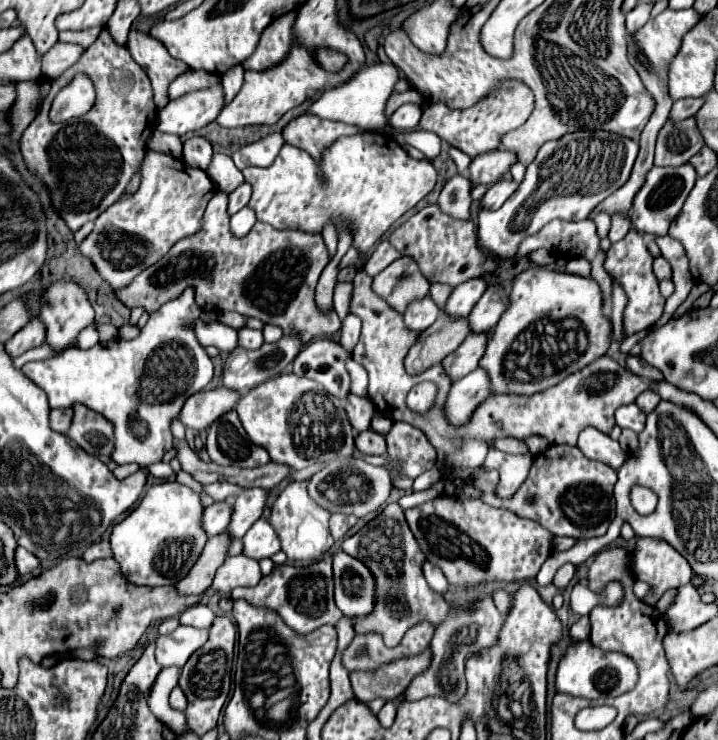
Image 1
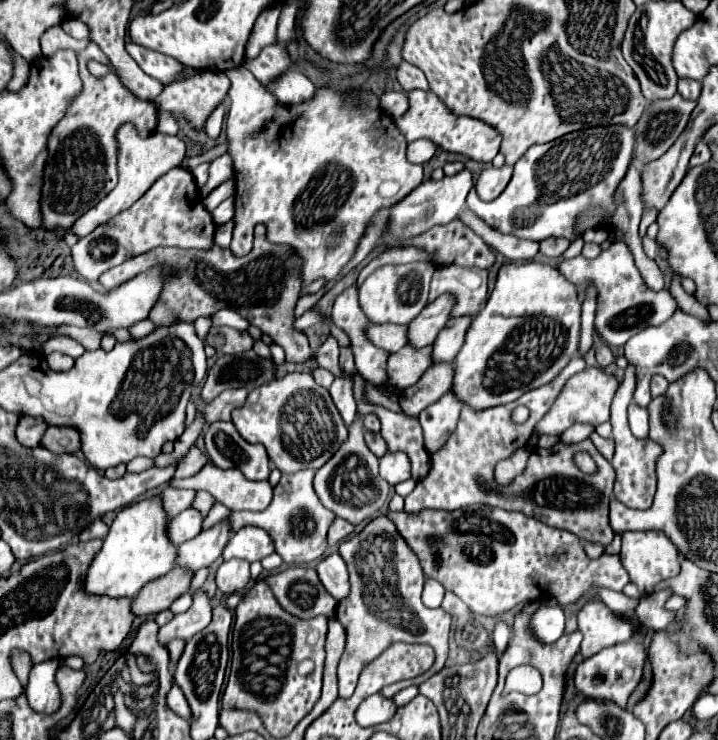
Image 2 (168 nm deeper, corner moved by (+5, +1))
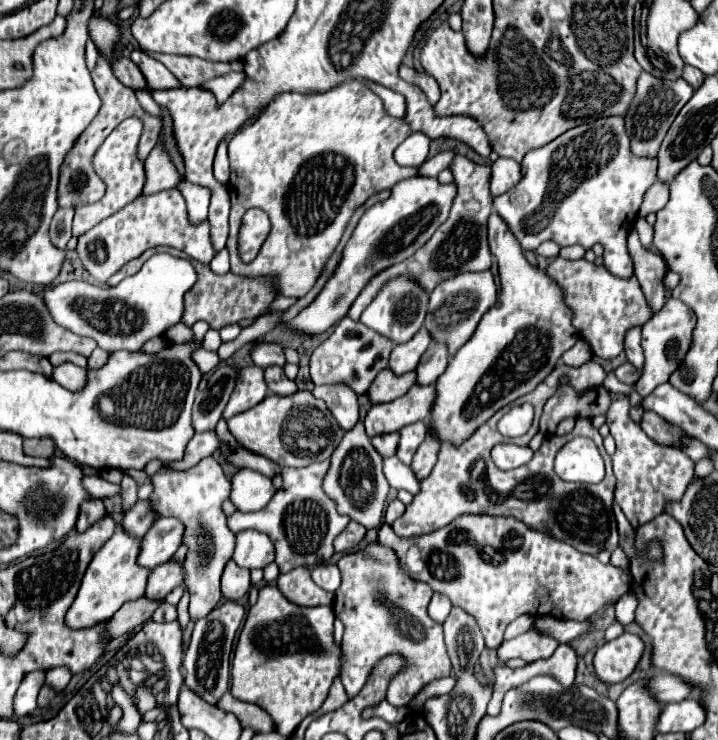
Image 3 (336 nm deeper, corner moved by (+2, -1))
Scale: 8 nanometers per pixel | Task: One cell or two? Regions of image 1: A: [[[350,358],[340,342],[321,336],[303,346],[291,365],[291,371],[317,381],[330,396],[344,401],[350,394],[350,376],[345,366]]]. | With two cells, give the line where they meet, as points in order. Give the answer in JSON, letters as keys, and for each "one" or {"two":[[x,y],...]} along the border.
{"A":"one"}

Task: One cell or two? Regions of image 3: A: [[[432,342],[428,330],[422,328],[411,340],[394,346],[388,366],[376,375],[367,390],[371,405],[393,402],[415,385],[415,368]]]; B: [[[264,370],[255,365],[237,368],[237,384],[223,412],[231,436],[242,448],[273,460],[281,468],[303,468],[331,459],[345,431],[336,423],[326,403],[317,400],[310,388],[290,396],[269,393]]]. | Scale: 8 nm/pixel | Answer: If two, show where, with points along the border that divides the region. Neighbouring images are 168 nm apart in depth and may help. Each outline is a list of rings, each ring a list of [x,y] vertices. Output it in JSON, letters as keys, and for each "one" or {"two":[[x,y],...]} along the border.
{"A":{"two":[[387,366],[396,375],[414,371]]},"B":{"two":[[268,392],[259,402],[248,409],[239,411],[227,421]]}}

